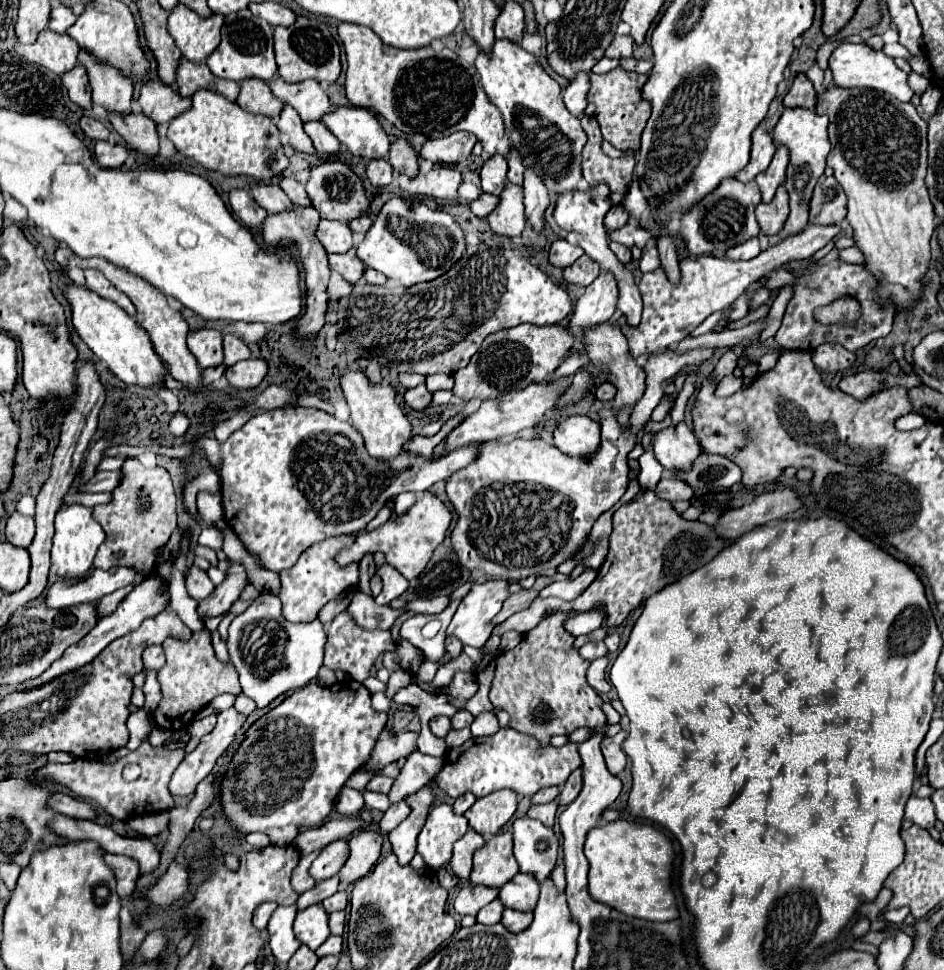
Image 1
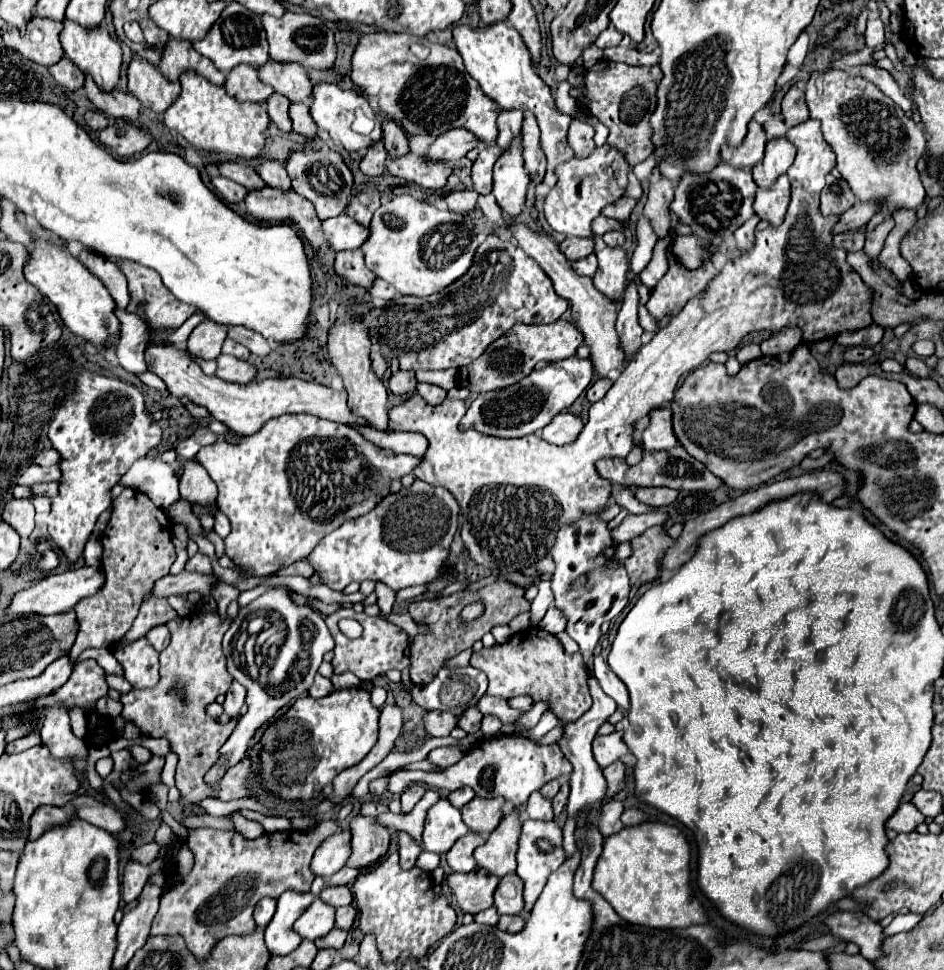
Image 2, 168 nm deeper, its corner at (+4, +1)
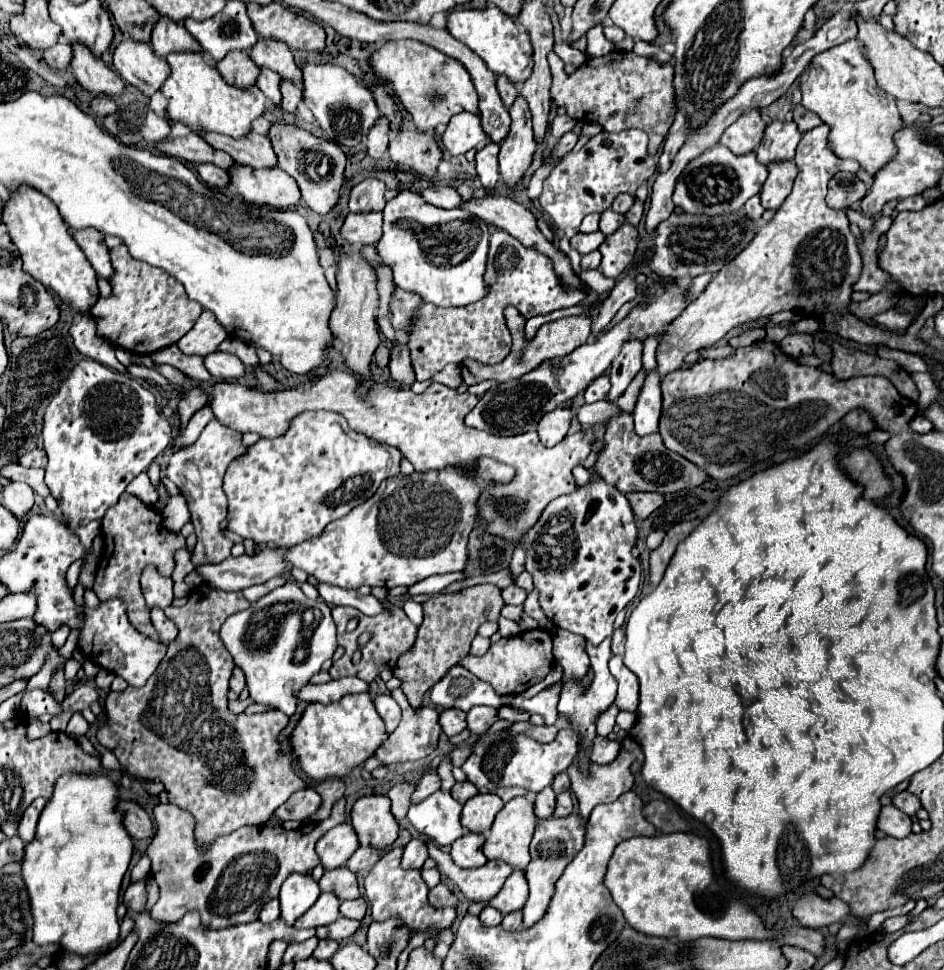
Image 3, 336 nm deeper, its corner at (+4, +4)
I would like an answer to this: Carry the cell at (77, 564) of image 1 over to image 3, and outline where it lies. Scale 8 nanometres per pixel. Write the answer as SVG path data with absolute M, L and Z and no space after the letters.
M84 359L72 369L70 377L60 385L58 393L46 407L42 439L44 451L48 455L46 485L58 501L62 517L72 529L76 529L88 525L94 519L100 521L104 513L118 503L118 497L124 493L126 485L138 473L146 471L156 455L160 455L168 447L172 435L170 423L158 413L156 399L148 389L144 389L130 375L112 371L98 361Z

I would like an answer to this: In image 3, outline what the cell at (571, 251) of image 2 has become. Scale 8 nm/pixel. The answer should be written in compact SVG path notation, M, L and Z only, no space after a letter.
M596 231L596 233L576 233L576 235L570 239L570 245L572 245L572 249L576 249L580 255L586 255L586 253L596 251L604 239L606 239L606 237L604 237L600 231Z

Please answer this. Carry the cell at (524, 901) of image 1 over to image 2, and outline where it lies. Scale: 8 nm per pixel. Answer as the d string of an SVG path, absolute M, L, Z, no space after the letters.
M508 874L500 880L496 894L494 894L494 906L498 908L498 914L520 914L524 908L522 900L522 882L518 874Z

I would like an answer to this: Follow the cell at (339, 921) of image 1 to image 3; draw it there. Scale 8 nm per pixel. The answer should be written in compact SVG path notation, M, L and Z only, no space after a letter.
M362 897L358 899L352 899L352 901L344 901L340 905L340 913L348 919L356 919L356 921L362 921L362 917L366 915L366 901Z

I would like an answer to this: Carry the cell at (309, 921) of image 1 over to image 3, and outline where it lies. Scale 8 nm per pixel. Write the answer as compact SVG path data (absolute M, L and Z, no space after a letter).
M322 893L318 901L294 923L296 929L316 929L322 925L330 925L340 917L340 899L334 893Z

